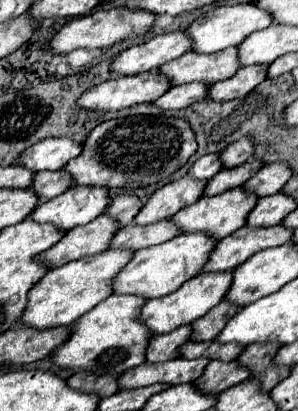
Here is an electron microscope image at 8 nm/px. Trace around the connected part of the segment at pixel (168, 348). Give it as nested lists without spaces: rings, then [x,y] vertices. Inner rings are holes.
[[[181,326],[169,334],[153,336],[145,348],[145,362],[159,364],[177,358],[177,348],[189,340],[191,326]]]

